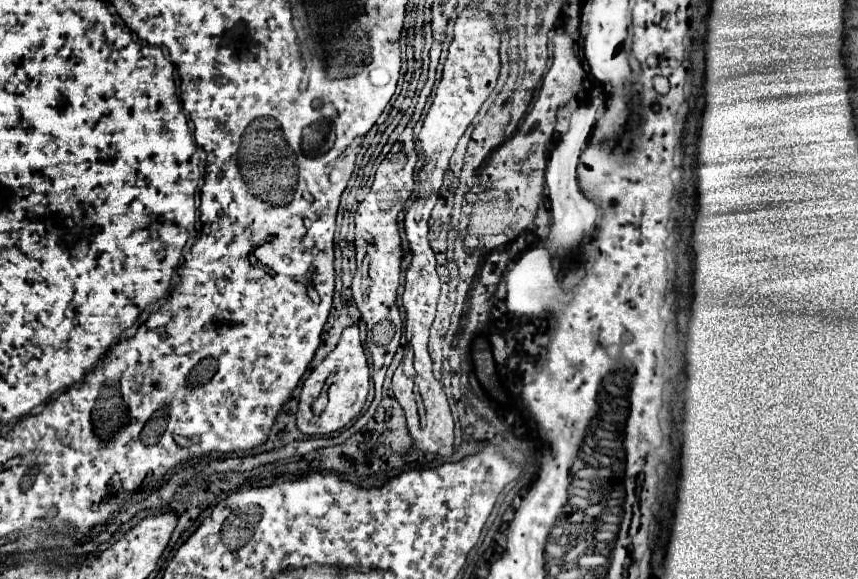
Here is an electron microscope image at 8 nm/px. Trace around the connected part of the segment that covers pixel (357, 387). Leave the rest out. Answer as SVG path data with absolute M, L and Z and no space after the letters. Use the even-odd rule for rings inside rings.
M351 325L343 331L337 347L325 357L321 365L317 365L311 371L311 375L303 383L299 395L299 411L297 411L299 431L309 437L335 433L337 429L345 427L353 417L361 413L361 407L367 399L367 391L369 391L367 357L361 347L359 329L357 325Z

